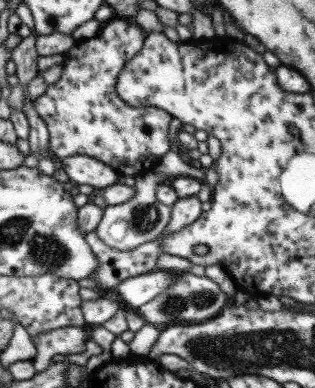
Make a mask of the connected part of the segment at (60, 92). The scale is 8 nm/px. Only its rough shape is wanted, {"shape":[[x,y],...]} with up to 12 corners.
{"shape":[[115,17],[34,100],[49,151],[153,172],[172,115],[130,106],[118,75],[146,32]]}

